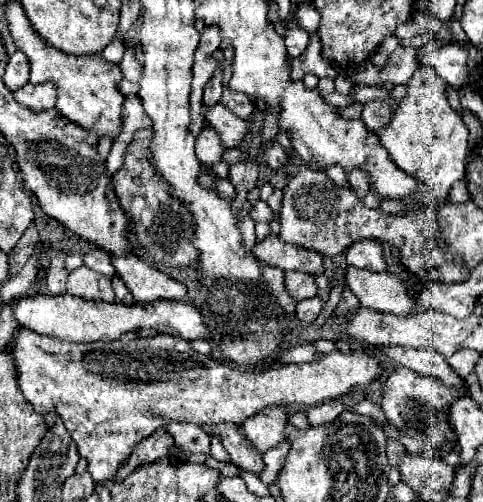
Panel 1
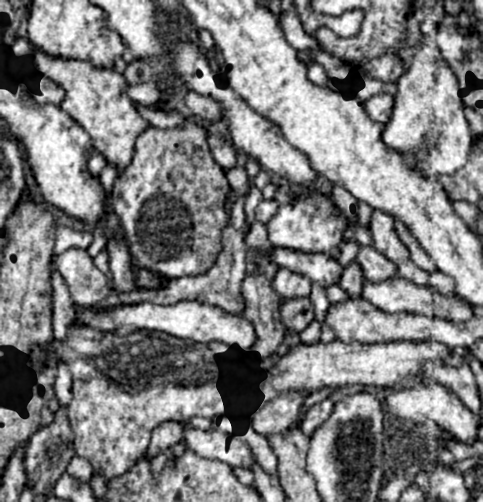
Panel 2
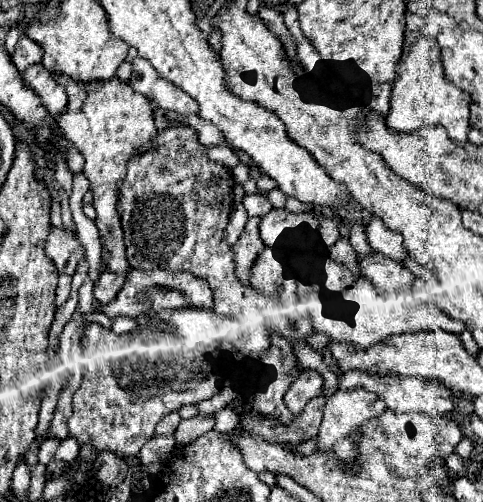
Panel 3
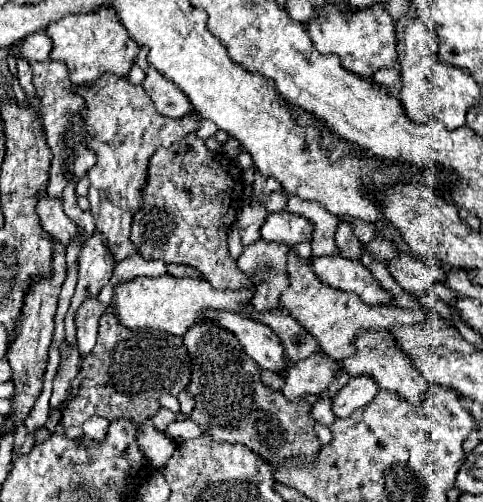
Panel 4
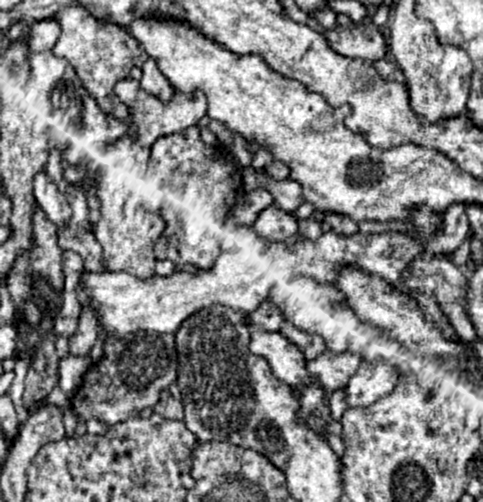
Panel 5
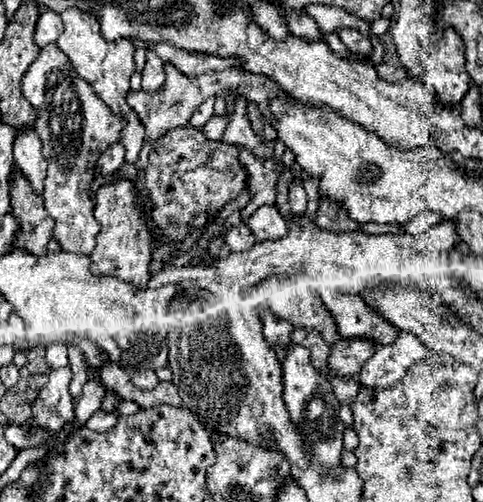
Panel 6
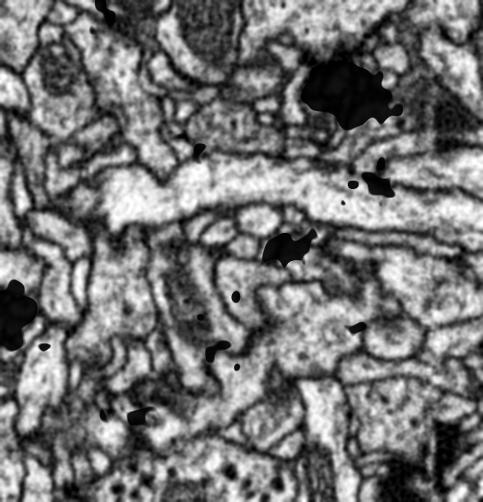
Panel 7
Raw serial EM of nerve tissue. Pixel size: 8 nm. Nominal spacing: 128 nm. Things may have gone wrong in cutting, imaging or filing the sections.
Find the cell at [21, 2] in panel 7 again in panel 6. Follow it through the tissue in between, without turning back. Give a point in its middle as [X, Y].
[10, 61]

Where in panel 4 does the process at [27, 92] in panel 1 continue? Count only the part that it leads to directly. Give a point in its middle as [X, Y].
[61, 110]

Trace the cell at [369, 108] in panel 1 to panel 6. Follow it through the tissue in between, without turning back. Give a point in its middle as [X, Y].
[390, 73]

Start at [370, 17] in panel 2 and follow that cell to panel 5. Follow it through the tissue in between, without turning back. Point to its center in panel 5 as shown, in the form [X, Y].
[363, 42]

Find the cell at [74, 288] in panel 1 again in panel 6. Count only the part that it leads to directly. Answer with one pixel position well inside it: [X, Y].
[28, 148]

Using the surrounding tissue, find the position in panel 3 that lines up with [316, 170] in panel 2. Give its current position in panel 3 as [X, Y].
[312, 171]

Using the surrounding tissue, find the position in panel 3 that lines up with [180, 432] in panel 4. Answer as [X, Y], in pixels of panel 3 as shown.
[184, 431]

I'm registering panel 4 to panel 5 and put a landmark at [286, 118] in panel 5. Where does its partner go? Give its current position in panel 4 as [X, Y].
[290, 120]

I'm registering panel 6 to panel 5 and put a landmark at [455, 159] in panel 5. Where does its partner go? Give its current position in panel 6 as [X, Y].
[455, 162]

